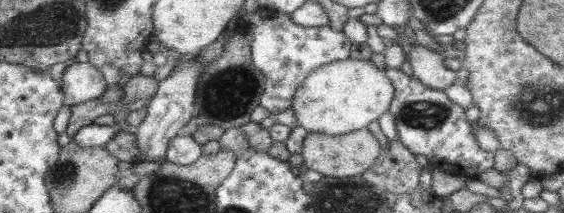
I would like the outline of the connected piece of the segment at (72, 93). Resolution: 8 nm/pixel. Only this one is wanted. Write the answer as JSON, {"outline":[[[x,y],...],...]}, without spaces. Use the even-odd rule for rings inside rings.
{"outline":[[[75,62],[62,71],[60,79],[64,83],[66,99],[64,105],[76,105],[102,97],[108,89],[108,83],[100,68],[87,62]]]}

